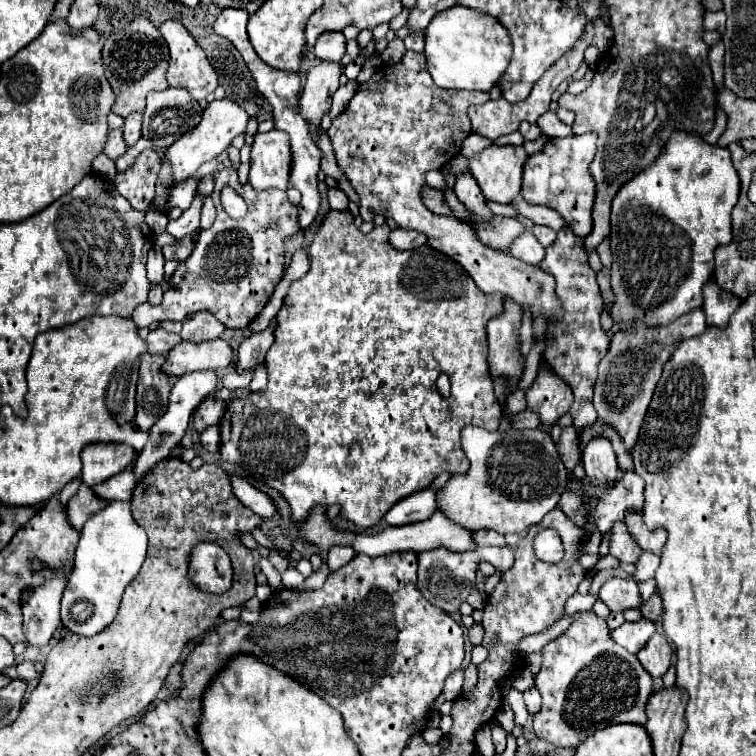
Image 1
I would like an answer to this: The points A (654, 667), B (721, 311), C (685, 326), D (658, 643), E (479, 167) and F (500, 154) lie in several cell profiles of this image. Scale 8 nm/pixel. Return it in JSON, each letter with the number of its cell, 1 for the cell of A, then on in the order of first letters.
{"A":1,"B":2,"C":3,"D":1,"E":4,"F":4}

